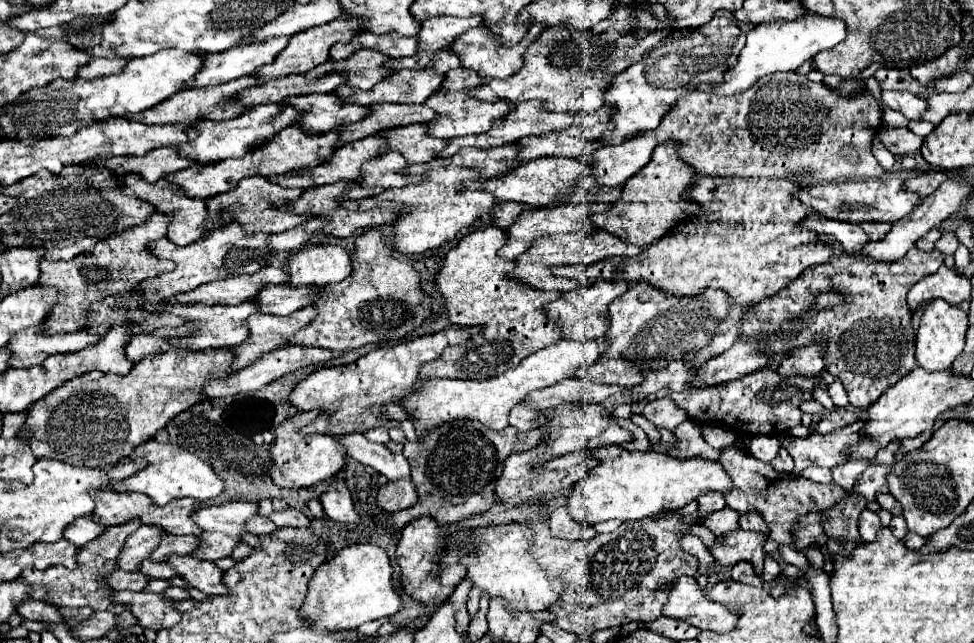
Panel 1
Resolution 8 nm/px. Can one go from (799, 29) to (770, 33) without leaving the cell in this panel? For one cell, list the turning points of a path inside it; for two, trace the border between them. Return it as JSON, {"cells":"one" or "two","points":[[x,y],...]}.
{"cells":"one","points":[[771,33]]}

